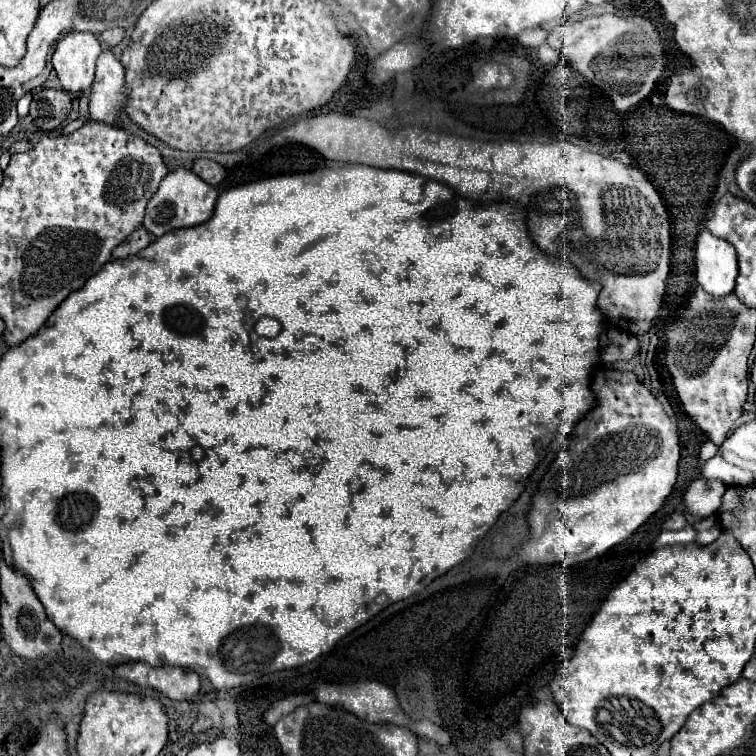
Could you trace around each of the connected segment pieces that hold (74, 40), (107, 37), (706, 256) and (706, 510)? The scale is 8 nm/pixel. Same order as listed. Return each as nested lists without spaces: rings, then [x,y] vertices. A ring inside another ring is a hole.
[[[70,32],[58,40],[52,64],[66,92],[82,92],[94,82],[94,60],[100,52],[100,42],[90,32]]]
[[[110,28],[110,30],[104,30],[104,32],[100,34],[100,38],[104,40],[106,46],[114,48],[114,46],[120,44],[120,40],[124,38],[124,30],[122,30],[122,28]]]
[[[708,230],[696,240],[696,280],[712,296],[726,296],[734,290],[738,276],[736,250],[728,240],[722,240]]]
[[[698,478],[688,486],[688,490],[684,494],[684,502],[692,514],[706,518],[706,516],[712,516],[718,512],[724,492],[726,492],[726,486],[722,480]]]

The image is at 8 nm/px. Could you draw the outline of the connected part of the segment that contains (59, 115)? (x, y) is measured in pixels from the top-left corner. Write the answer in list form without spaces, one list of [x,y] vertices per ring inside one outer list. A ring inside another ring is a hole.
[[[42,90],[34,94],[30,104],[30,116],[34,124],[44,132],[60,128],[70,110],[72,102],[64,90]]]

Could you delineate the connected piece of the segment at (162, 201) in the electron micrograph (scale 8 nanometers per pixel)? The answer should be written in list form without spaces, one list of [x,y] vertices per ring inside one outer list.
[[[176,168],[174,172],[166,174],[166,178],[160,182],[160,188],[156,190],[152,200],[148,202],[142,226],[156,238],[170,232],[170,230],[198,226],[212,216],[216,198],[218,198],[216,188],[208,188],[208,184],[198,180],[198,176],[192,176],[190,170]]]

